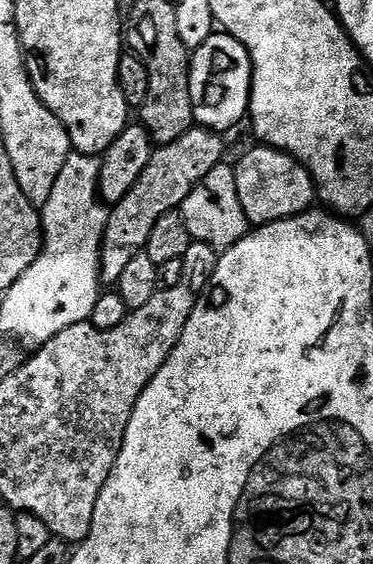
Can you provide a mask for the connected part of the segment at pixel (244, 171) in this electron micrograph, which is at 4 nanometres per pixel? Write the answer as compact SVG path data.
M255 146L245 153L234 167L236 176L236 194L240 199L248 225L262 226L278 220L288 220L299 216L316 203L315 180L307 168L293 159L290 153L266 146Z

